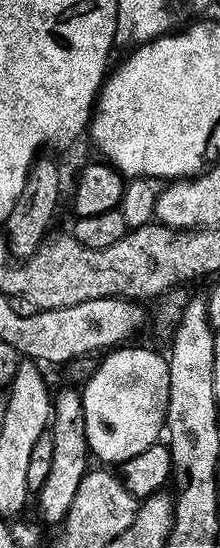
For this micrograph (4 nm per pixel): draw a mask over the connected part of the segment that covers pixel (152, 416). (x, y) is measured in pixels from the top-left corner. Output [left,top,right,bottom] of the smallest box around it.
[81,345,170,465]

